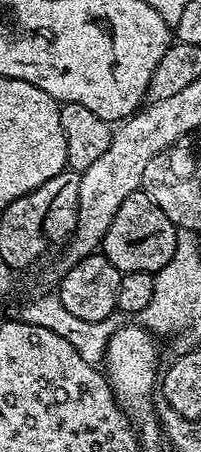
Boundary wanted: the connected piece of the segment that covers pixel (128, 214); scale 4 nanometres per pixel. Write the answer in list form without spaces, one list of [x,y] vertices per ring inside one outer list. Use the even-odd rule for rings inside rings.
[[[141,191],[128,195],[124,203],[120,203],[120,211],[116,211],[116,219],[112,219],[112,227],[108,227],[108,235],[104,235],[100,251],[121,273],[144,271],[156,274],[163,269],[176,255],[176,239],[179,228],[152,203],[152,199]]]

